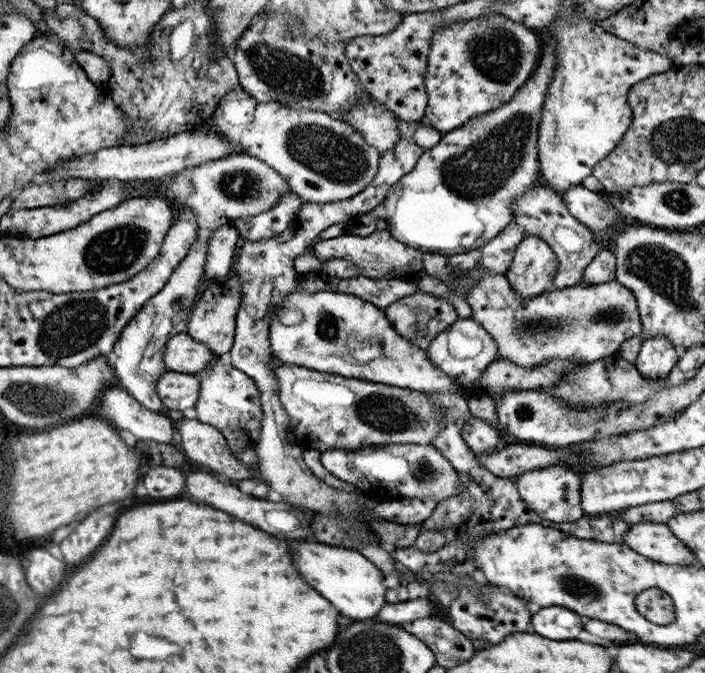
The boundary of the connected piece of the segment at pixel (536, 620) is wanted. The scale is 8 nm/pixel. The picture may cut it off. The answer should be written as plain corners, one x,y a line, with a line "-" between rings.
541,608
531,616
536,634
550,640
574,640
582,630
582,618
567,608

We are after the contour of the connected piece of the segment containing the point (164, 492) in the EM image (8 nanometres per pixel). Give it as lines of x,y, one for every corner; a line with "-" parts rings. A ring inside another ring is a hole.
163,464
148,470
148,474
144,478
144,484
146,484
148,494
154,496
154,498
178,496
186,486
185,474
178,472
170,464
168,466

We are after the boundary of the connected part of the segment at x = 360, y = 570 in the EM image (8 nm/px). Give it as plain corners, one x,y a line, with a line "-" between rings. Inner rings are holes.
300,539
294,540
294,544
290,546
290,554
302,578
310,582
310,586
314,586
314,590
318,590
324,598
328,598
340,610
340,614
354,620
366,620
374,618
386,604
388,588
382,584
385,576
360,551

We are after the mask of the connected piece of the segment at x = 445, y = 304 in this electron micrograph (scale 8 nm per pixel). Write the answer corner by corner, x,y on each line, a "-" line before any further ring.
418,290
416,293
412,292
412,294
398,299
397,302
391,303
384,313
402,338
412,344
417,344
421,349
426,350
430,346
431,340
439,332
445,331
459,319
453,303
446,297
438,297

